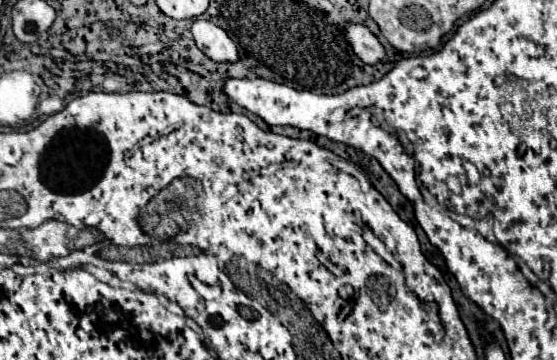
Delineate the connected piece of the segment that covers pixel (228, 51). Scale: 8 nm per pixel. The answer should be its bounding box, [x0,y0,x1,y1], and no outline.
[191,20,237,62]

